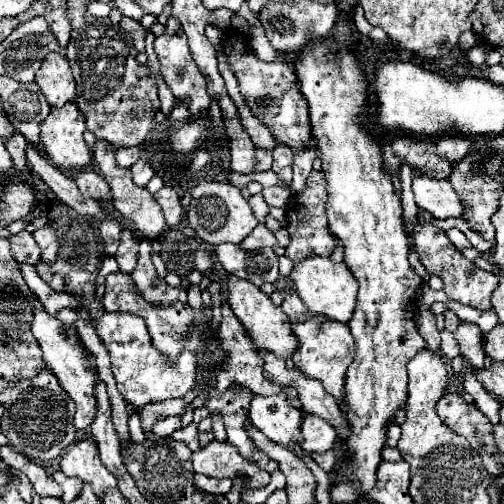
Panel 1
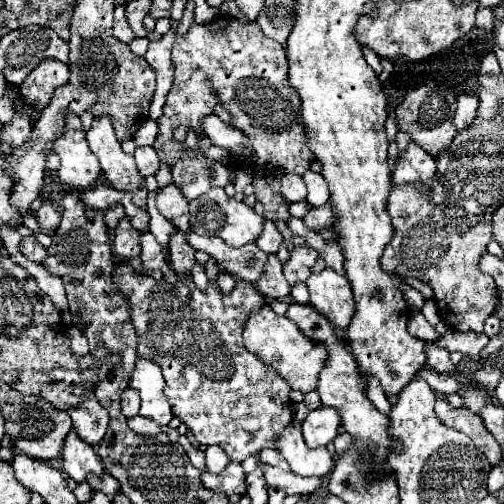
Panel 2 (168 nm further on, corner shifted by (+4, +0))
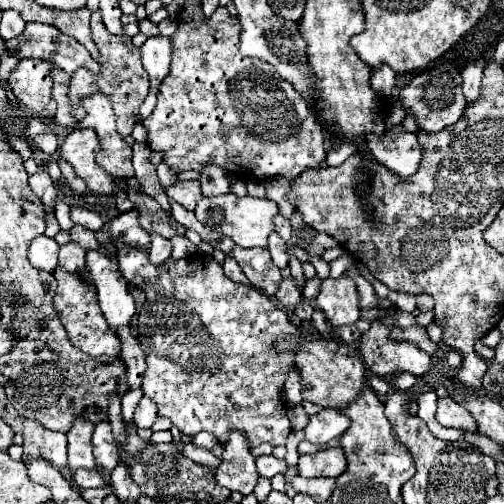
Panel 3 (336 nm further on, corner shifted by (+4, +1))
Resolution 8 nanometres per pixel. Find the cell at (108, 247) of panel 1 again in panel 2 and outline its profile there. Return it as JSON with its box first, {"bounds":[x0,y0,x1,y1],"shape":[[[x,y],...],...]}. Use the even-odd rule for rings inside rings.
{"bounds":[106,203,126,229],"shape":[[[118,203],[118,205],[114,205],[114,207],[110,207],[108,211],[106,211],[106,225],[112,229],[112,227],[116,227],[116,223],[124,217],[126,213],[124,213],[124,207]]]}

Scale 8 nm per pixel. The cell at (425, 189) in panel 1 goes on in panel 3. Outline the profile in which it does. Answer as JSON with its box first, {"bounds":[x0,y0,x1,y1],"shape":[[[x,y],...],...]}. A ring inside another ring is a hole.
{"bounds":[366,126,424,178],"shape":[[[400,126],[384,136],[368,136],[366,148],[382,166],[402,178],[408,178],[416,172],[424,154],[416,134],[404,132]]]}

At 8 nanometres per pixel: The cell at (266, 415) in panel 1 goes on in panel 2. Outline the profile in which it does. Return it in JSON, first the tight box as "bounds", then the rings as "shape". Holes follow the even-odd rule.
{"bounds":[276,423,334,477],"shape":[[[290,423],[284,429],[282,437],[276,441],[276,445],[280,449],[280,455],[290,463],[290,469],[302,477],[324,477],[334,467],[334,457],[330,455],[330,451],[308,449],[300,431],[300,423]]]}

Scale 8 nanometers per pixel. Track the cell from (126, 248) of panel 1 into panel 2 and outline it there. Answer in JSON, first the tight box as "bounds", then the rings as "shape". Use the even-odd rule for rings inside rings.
{"bounds":[114,217,140,259],"shape":[[[124,217],[114,231],[114,253],[122,259],[140,255],[140,231],[130,225],[128,217]]]}

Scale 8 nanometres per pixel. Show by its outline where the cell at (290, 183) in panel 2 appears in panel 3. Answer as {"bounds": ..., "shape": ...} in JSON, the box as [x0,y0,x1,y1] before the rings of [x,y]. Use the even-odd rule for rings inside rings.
{"bounds":[266,178,296,218],"shape":[[[272,178],[272,180],[266,180],[266,198],[274,200],[280,208],[280,212],[284,216],[290,218],[290,214],[296,210],[294,204],[288,202],[288,192],[292,190],[292,180],[288,178]]]}

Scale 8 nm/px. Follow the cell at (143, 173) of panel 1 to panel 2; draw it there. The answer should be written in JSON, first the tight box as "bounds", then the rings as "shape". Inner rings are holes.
{"bounds":[134,147,160,178],"shape":[[[138,147],[134,157],[143,178],[155,175],[160,169],[160,159],[154,147]]]}

